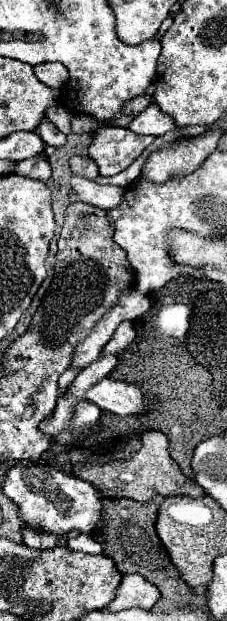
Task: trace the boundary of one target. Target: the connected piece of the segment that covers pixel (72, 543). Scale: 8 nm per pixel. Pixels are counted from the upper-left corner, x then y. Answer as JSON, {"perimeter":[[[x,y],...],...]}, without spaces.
{"perimeter":[[[80,534],[78,538],[70,538],[66,542],[66,546],[70,550],[76,550],[76,552],[86,552],[86,554],[102,554],[102,548],[100,544],[90,536],[90,534]]]}

